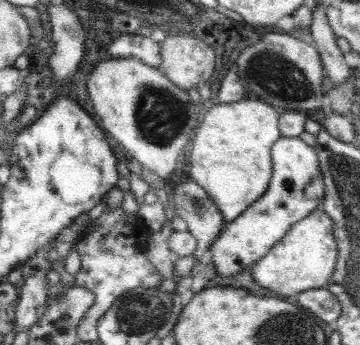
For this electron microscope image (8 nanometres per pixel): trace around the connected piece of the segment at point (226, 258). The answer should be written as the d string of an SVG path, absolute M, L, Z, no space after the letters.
M279 136L273 143L270 152L273 174L267 190L235 220L227 223L227 227L219 232L219 236L215 238L215 242L209 248L207 260L213 262L217 274L228 277L241 272L243 268L252 266L287 234L292 224L307 218L311 212L320 208L325 198L323 176L319 167L317 153L312 146L299 139L299 137Z

